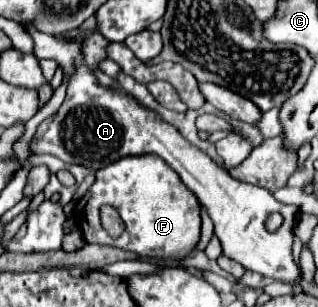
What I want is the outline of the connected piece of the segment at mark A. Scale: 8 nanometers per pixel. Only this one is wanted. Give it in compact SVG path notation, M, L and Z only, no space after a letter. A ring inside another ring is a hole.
M24 24L24 28L34 40L32 54L38 60L54 60L62 68L64 76L70 78L64 104L54 116L46 118L38 126L32 138L30 150L34 154L52 154L68 164L80 164L92 170L100 170L124 156L158 154L168 166L172 166L186 188L194 192L198 202L206 208L214 222L214 234L222 244L224 256L240 262L246 270L272 276L282 282L294 284L298 280L298 268L292 260L292 228L298 214L296 206L278 202L268 190L260 186L232 178L224 166L216 164L200 148L184 140L182 134L164 122L154 110L148 110L124 90L100 86L94 70L90 70L84 62L80 40L42 34L32 24ZM270 212L280 212L284 216L282 228L272 234L264 228Z

